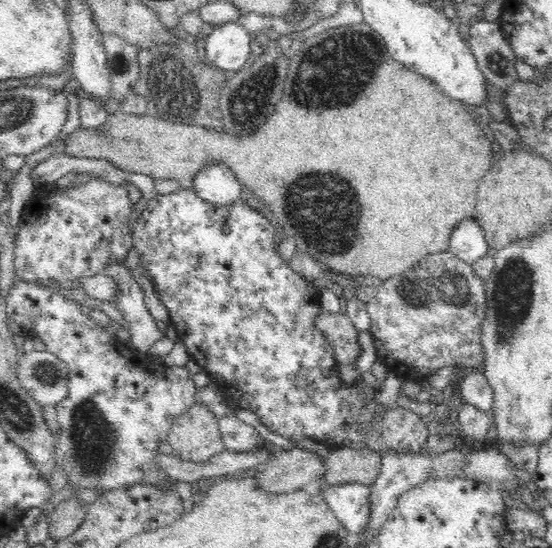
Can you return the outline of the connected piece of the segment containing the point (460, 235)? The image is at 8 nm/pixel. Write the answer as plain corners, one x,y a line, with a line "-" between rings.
473,218
459,222
459,226
453,230
447,251
467,264
475,264
487,255
487,240
481,226

